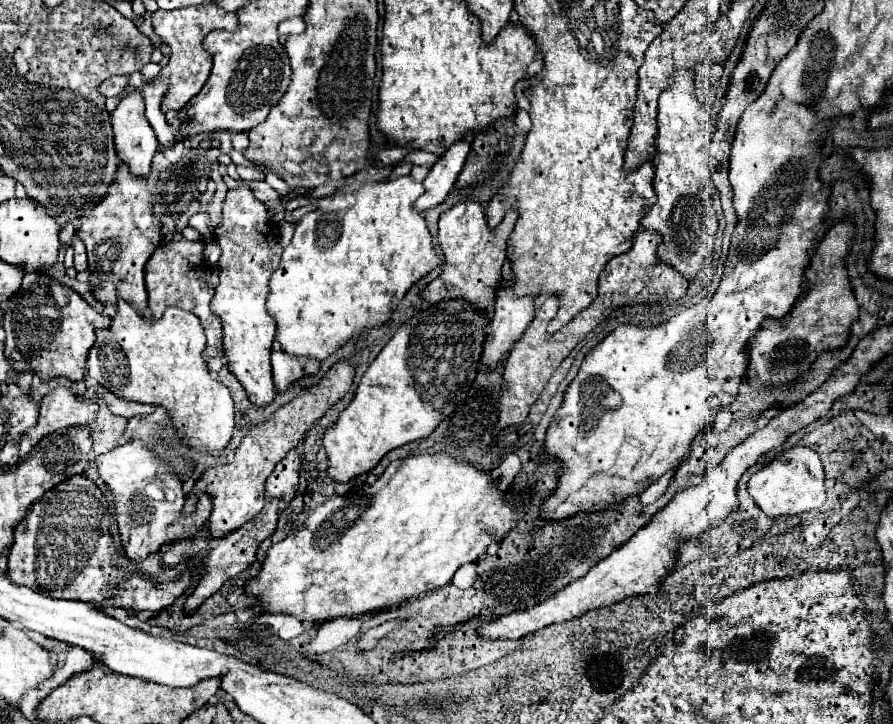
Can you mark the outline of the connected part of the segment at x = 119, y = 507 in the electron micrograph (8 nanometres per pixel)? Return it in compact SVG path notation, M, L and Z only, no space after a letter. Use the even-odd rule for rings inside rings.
M131 439L125 445L119 445L109 453L99 455L95 461L99 467L99 475L113 491L115 515L123 539L123 549L131 559L141 561L149 553L159 551L159 547L165 543L193 537L195 531L209 519L213 505L209 495L199 495L197 509L189 517L181 515L185 495L181 489L179 475L167 461L159 459L155 451L141 439Z

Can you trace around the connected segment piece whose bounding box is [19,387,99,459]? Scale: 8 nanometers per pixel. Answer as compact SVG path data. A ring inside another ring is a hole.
M57 387L49 391L41 401L39 423L23 433L19 445L19 457L25 459L37 441L53 431L63 431L67 427L89 425L95 421L99 411L97 401L85 401L75 395L69 387Z

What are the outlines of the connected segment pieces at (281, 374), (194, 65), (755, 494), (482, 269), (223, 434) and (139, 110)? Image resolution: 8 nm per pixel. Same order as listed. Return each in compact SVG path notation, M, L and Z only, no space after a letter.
M273 345L271 353L273 365L273 381L277 391L285 391L293 381L303 375L313 375L319 371L319 361L313 357L289 357L281 351L279 345Z
M205 3L205 5L191 5L191 7L181 7L181 9L173 9L173 11L163 11L157 9L151 13L151 21L153 21L153 29L157 33L157 37L169 45L171 55L169 55L169 63L159 71L159 75L155 79L149 79L147 83L155 83L157 79L167 79L167 91L163 95L161 101L161 111L181 111L185 107L185 103L195 97L201 87L205 85L207 77L209 77L209 53L203 49L203 39L207 33L211 33L213 29L237 29L239 21L237 15L231 11L225 11L223 7L219 7L217 3Z
M795 445L787 451L777 453L763 469L753 473L747 483L747 491L753 497L753 501L759 505L759 509L773 519L801 515L805 511L821 507L825 501L823 463L815 449Z
M463 199L455 203L449 211L441 213L439 245L445 255L445 265L441 269L441 275L421 291L421 297L429 303L437 303L449 297L463 297L471 301L477 309L489 309L495 303L495 287L501 281L501 267L507 257L505 247L515 221L517 211L511 209L505 213L503 221L497 227L489 227L485 205L471 199Z
M119 301L111 327L95 329L95 335L97 341L87 357L89 377L123 399L165 407L189 447L211 455L223 451L235 427L233 399L203 359L205 331L195 315L167 307L161 319L147 319L131 303Z
M139 89L127 93L117 109L111 113L111 125L113 125L113 133L115 133L115 147L117 147L117 153L121 157L121 161L125 161L129 165L129 171L133 175L149 175L149 165L151 165L151 159L157 151L157 137L151 129L151 125L147 123L145 119L145 97Z

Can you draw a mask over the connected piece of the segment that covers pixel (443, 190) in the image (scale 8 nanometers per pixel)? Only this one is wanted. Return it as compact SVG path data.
M459 139L443 153L441 159L435 161L429 175L423 181L425 193L415 201L415 209L419 209L419 211L433 209L447 197L447 193L453 189L453 185L463 169L469 149L471 149L471 141Z

